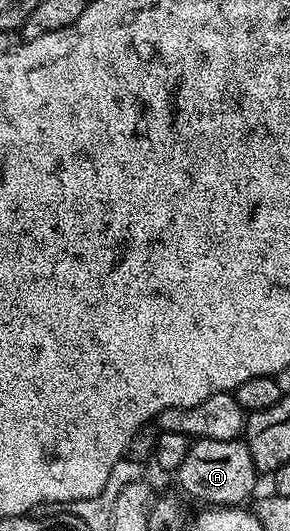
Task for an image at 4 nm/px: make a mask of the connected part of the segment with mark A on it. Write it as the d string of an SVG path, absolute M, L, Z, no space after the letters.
M243 439L196 440L191 446L189 455L185 455L185 463L181 463L177 474L179 485L184 489L182 492L188 498L191 496L203 501L199 503L207 507L220 505L239 507L247 503L251 492L255 489L255 477L257 478L257 470L253 463L253 455L249 455L249 447Z

